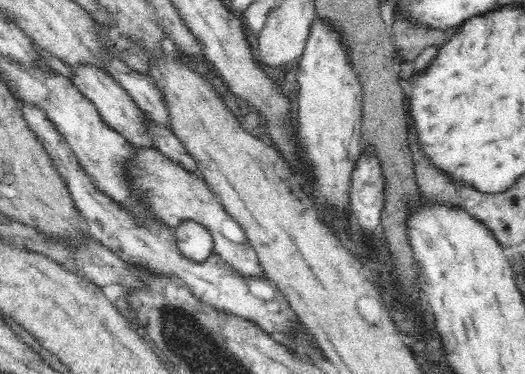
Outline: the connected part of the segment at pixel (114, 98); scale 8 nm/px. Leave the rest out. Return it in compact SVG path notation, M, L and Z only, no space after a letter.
M89 66L76 68L73 72L72 82L78 85L81 92L96 104L100 115L112 128L122 133L122 136L126 137L128 141L138 148L158 150L158 141L150 131L151 120L146 115L146 112L138 106L137 101L130 95L127 88L122 86L122 83L118 82L114 75L103 73L101 70L95 70L95 68L90 68Z

